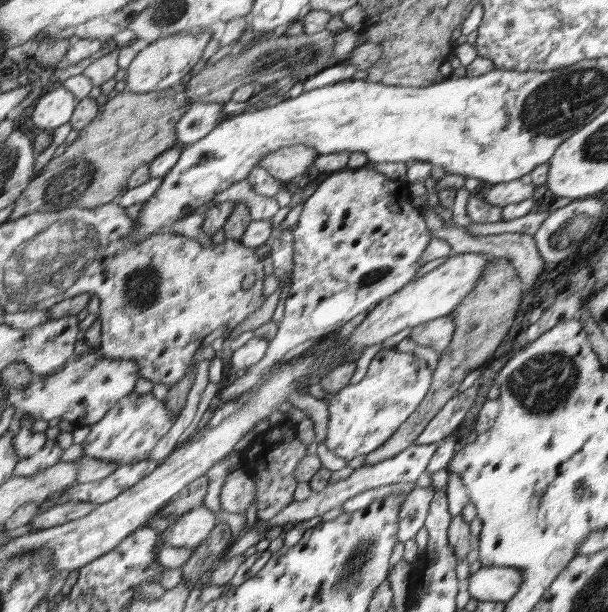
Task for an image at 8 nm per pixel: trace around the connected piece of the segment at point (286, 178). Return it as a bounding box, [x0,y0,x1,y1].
[258,145,317,184]

